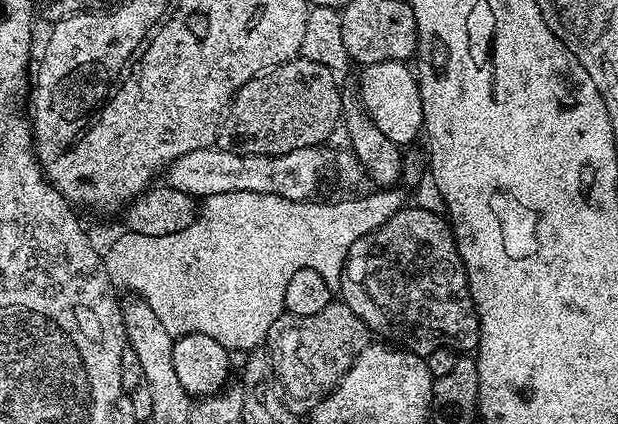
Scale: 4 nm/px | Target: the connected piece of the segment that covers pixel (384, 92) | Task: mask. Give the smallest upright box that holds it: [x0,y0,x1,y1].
[359,61,425,146]

